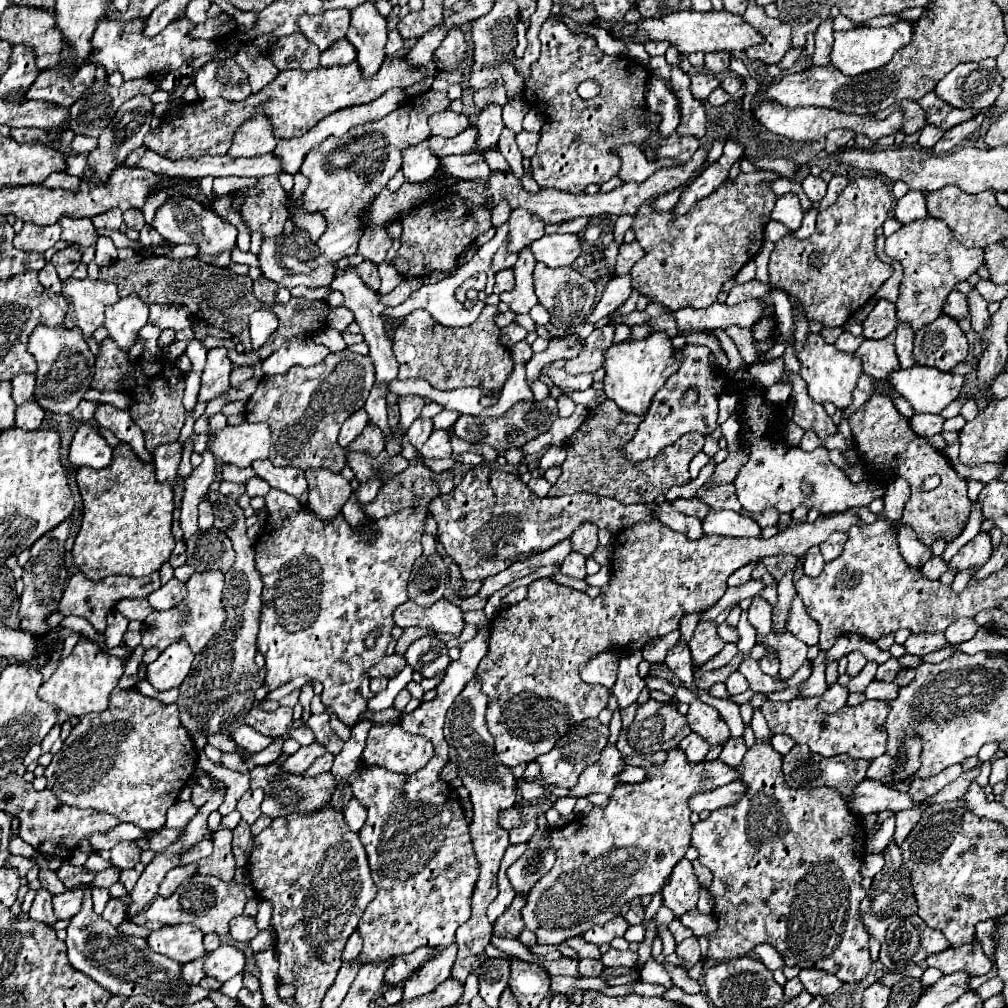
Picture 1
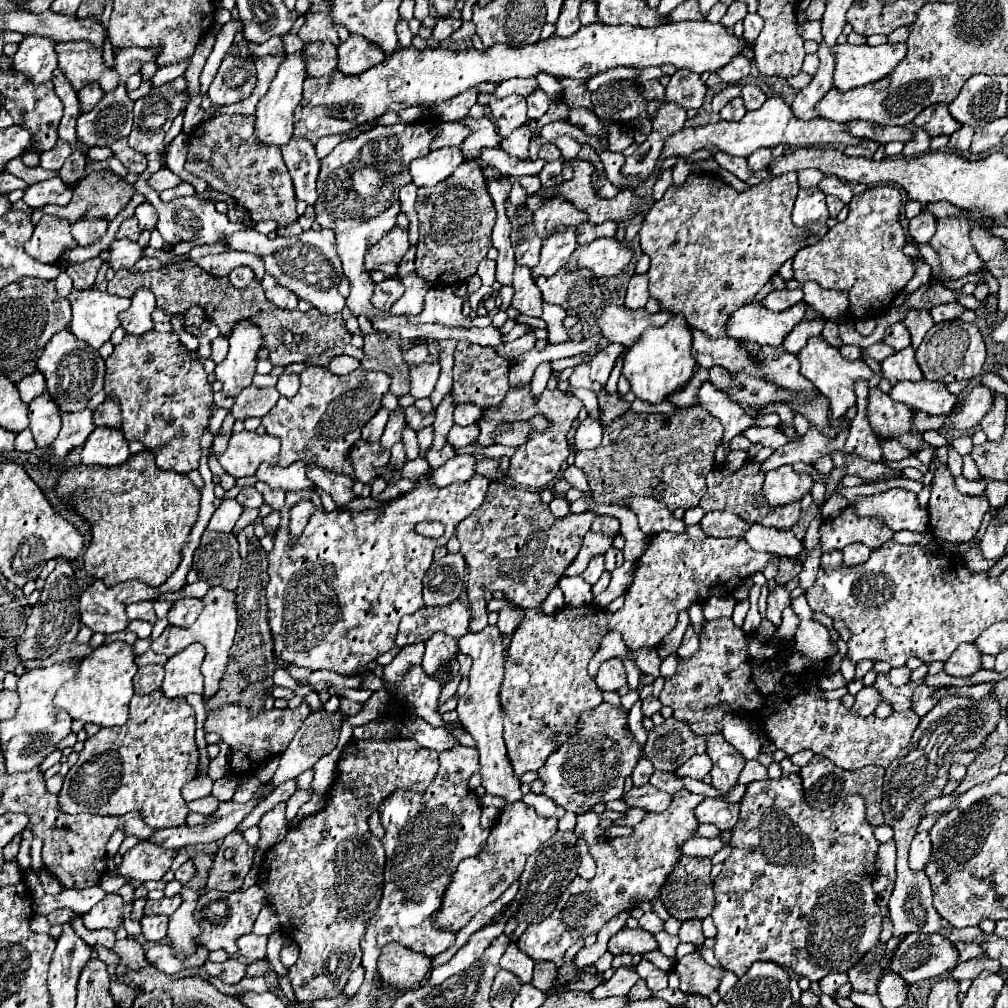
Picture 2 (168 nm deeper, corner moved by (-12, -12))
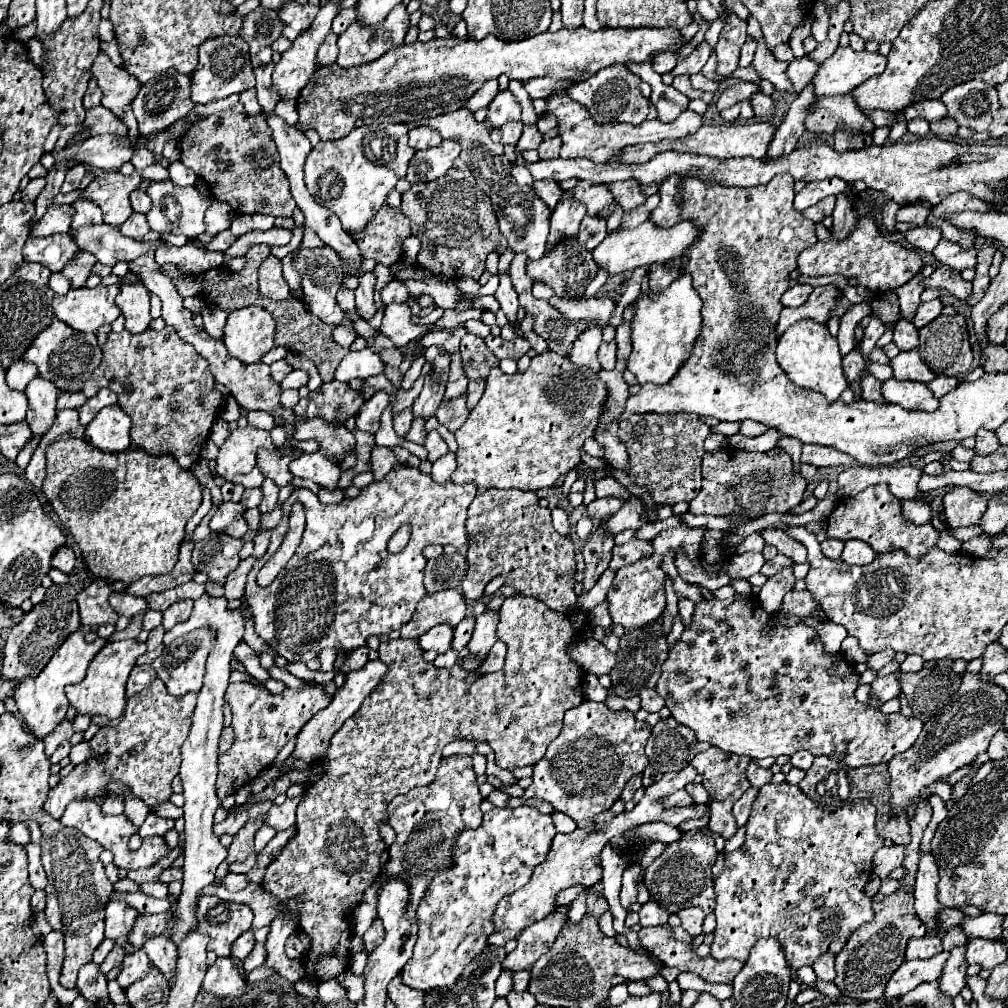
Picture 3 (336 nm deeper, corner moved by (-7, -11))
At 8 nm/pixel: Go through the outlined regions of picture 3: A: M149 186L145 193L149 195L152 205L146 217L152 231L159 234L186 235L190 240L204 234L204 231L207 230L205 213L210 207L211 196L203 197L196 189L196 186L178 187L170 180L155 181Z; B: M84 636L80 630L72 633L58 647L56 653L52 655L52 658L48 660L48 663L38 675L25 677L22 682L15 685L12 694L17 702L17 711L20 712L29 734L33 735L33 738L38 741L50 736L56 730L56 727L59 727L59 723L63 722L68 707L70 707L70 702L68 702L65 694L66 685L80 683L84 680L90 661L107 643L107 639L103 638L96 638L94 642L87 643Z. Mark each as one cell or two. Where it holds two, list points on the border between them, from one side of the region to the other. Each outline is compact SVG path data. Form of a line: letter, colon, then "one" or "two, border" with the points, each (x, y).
A: one
B: one

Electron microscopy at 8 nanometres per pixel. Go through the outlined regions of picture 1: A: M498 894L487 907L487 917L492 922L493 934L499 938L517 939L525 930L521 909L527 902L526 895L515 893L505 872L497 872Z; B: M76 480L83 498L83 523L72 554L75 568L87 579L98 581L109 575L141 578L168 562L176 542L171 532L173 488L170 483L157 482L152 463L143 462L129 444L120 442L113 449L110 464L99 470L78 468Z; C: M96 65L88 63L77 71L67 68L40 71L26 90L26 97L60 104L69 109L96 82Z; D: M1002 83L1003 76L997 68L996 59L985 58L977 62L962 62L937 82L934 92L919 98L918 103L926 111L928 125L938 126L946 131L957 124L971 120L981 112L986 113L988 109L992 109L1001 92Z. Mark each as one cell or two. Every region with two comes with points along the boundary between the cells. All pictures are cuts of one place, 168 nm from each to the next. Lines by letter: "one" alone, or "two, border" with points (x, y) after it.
A: two, border (516, 893), (509, 905), (494, 920), (494, 923)
B: one
C: one
D: two, border (934, 92), (939, 98), (955, 107), (972, 107), (976, 110), (984, 108), (986, 110)

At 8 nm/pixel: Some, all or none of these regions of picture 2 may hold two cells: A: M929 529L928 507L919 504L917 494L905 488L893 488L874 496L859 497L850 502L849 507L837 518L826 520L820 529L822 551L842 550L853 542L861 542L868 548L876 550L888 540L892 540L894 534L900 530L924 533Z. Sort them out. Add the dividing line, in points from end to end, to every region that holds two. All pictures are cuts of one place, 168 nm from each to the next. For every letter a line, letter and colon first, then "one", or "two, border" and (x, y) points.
A: two, border (850, 504), (859, 515), (880, 517), (896, 532)

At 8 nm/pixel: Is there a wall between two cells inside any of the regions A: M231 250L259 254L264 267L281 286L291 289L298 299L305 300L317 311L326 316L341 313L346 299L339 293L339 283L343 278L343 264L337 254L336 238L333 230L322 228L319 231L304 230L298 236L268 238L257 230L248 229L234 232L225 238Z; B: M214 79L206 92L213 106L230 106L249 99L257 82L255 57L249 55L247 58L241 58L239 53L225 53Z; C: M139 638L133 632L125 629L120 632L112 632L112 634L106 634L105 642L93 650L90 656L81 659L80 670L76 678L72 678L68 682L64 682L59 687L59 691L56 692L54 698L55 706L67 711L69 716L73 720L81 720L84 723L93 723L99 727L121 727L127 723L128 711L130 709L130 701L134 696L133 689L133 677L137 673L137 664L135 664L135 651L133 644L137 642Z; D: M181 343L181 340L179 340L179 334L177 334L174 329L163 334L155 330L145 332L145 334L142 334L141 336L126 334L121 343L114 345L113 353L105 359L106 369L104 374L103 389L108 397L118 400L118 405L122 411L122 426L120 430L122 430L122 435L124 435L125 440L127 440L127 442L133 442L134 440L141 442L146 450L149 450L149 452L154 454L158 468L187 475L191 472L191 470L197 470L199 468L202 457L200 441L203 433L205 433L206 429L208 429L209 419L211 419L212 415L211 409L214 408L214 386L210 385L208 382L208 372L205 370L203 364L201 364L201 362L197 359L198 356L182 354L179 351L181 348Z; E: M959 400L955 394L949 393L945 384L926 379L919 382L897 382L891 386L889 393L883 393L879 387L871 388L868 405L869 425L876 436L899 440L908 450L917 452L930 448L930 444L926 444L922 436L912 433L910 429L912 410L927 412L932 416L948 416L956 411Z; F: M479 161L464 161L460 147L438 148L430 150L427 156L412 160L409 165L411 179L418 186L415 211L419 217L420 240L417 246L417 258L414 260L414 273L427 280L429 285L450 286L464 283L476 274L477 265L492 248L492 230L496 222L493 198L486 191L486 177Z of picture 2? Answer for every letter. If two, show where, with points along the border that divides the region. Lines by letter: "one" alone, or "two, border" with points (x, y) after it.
A: one
B: one
C: two, border (104, 644), (122, 640), (131, 645)
D: one
E: two, border (888, 393), (891, 398), (908, 405), (912, 409)
F: two, border (463, 160), (441, 182), (434, 186), (419, 187)

